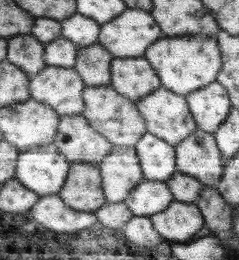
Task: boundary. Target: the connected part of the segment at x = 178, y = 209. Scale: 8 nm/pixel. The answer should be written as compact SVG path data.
M176 199L157 215L150 215L154 230L166 240L186 240L204 226L205 217L197 204L180 202Z

